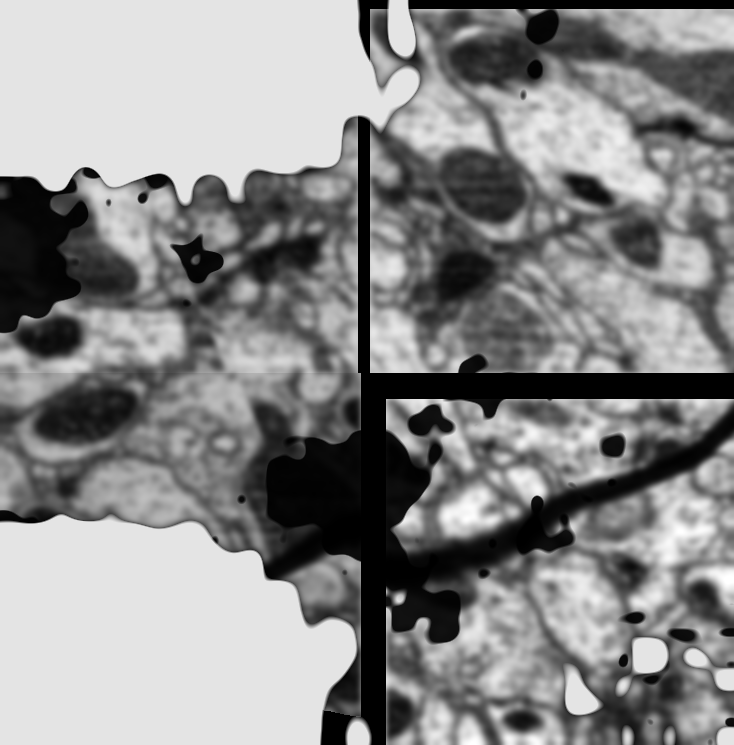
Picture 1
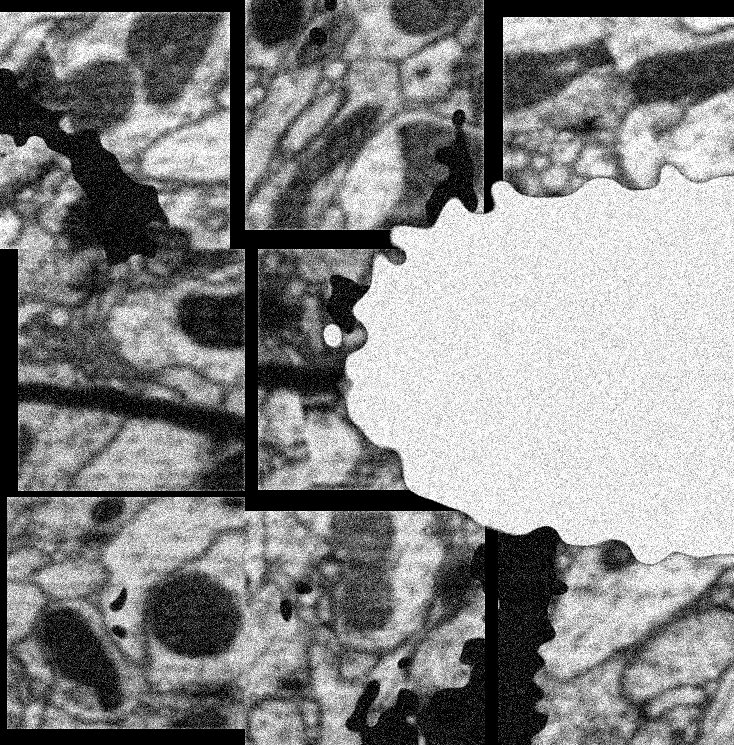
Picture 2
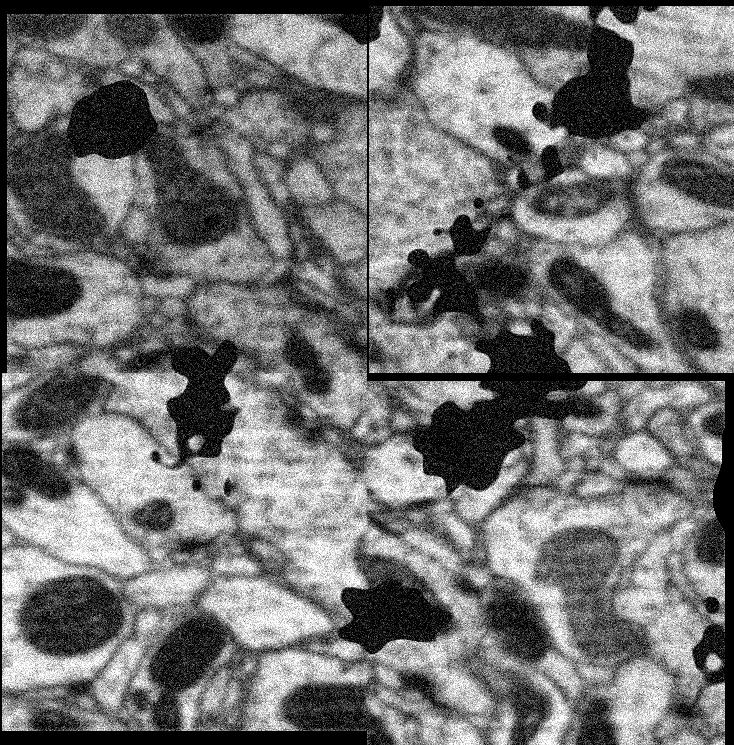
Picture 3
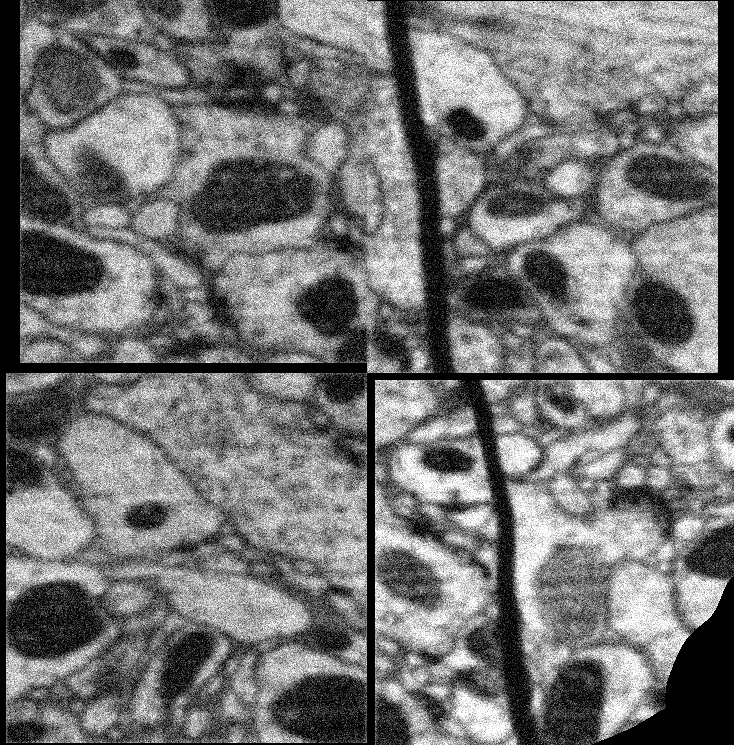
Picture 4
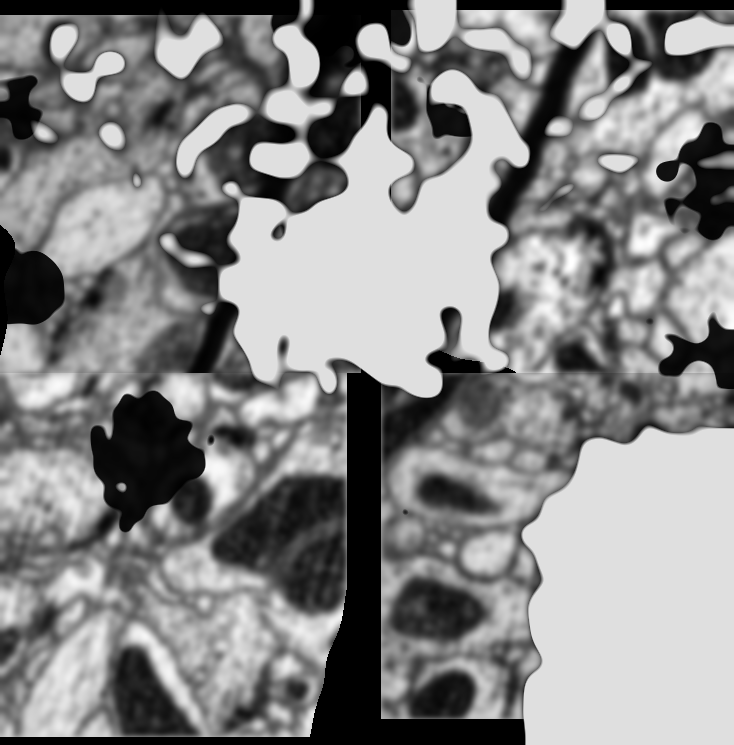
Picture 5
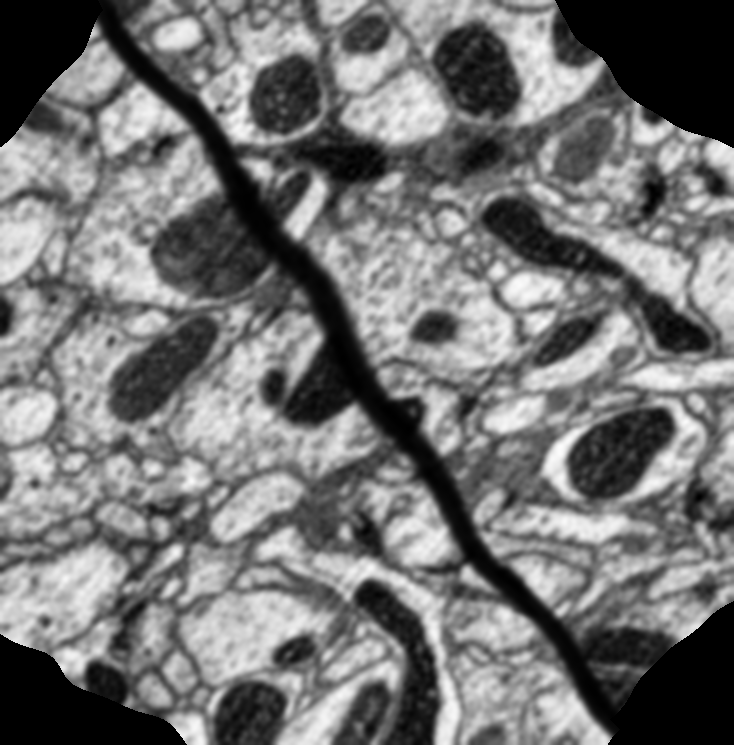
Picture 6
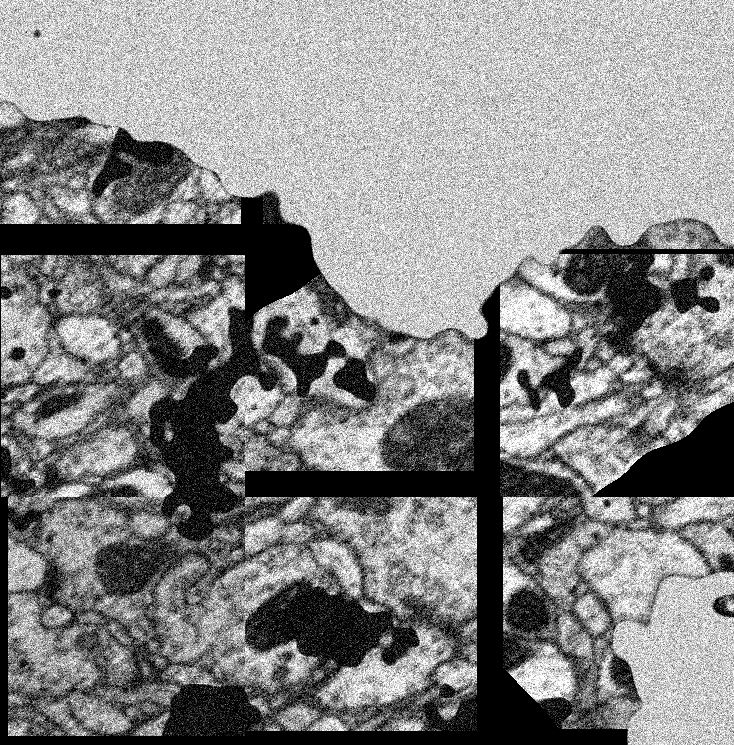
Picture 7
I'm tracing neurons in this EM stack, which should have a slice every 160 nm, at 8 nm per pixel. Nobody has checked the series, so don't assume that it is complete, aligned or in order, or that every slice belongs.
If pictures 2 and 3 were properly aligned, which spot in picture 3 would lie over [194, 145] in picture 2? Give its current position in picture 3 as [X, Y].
[304, 618]

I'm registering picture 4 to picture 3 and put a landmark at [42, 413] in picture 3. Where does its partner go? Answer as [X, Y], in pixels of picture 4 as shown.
[39, 418]

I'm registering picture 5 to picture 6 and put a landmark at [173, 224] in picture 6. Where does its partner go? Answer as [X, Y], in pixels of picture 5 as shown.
[130, 360]

